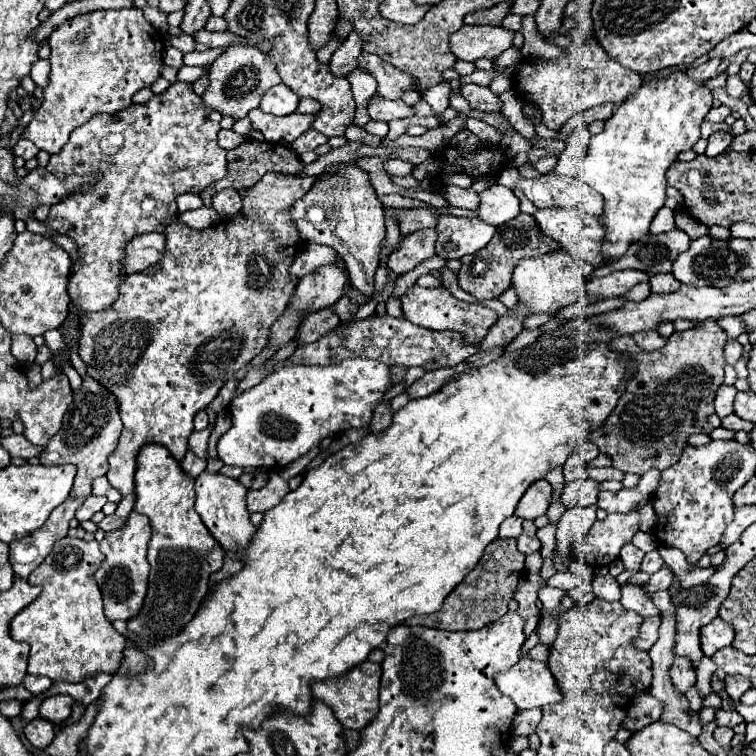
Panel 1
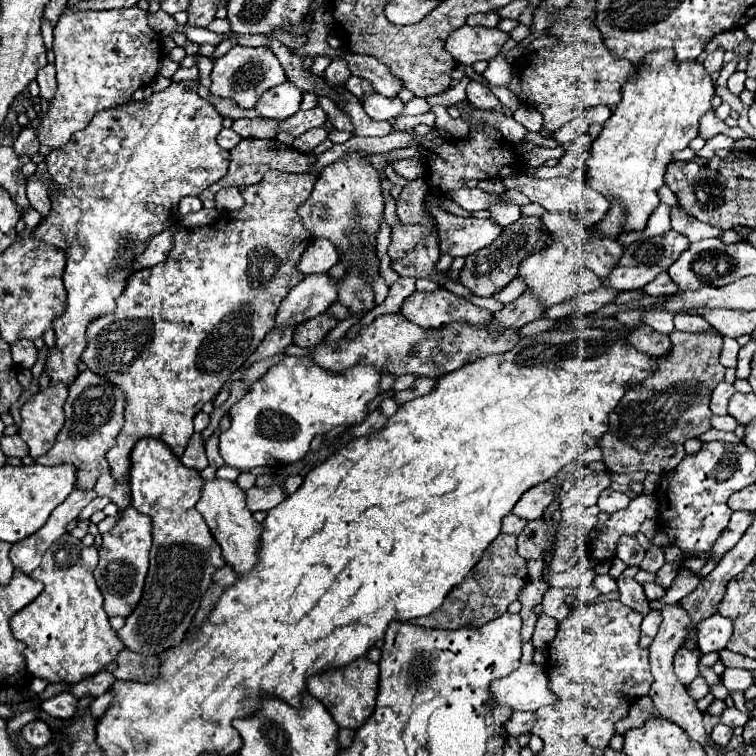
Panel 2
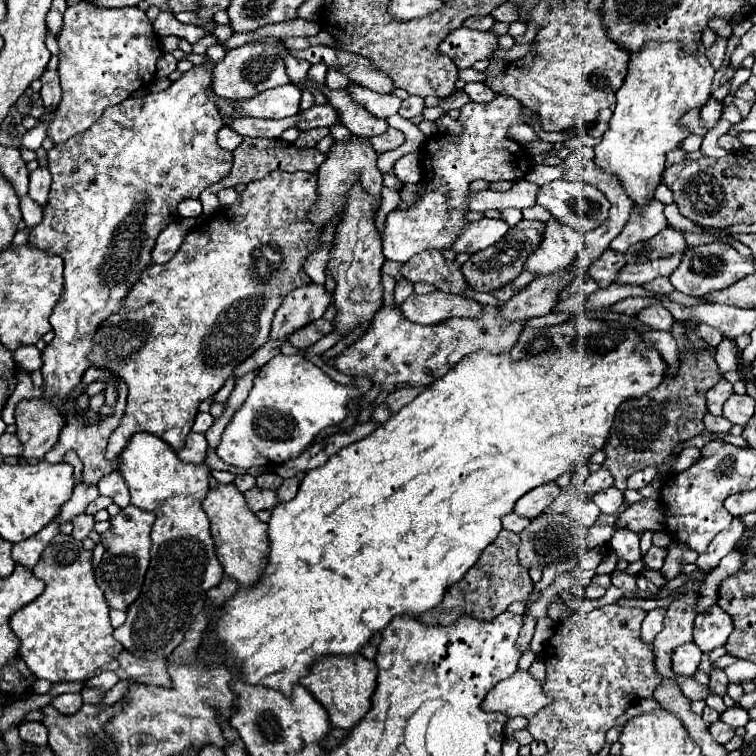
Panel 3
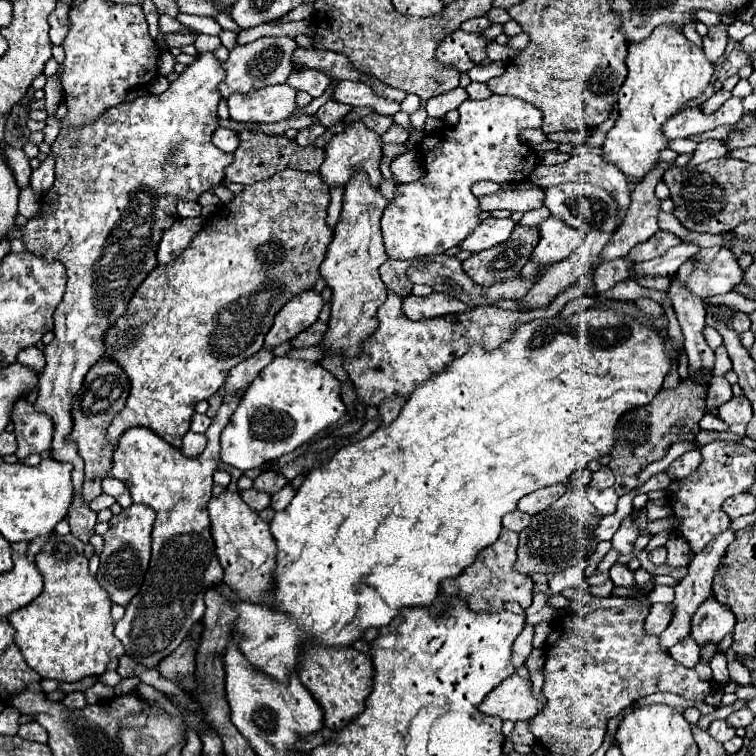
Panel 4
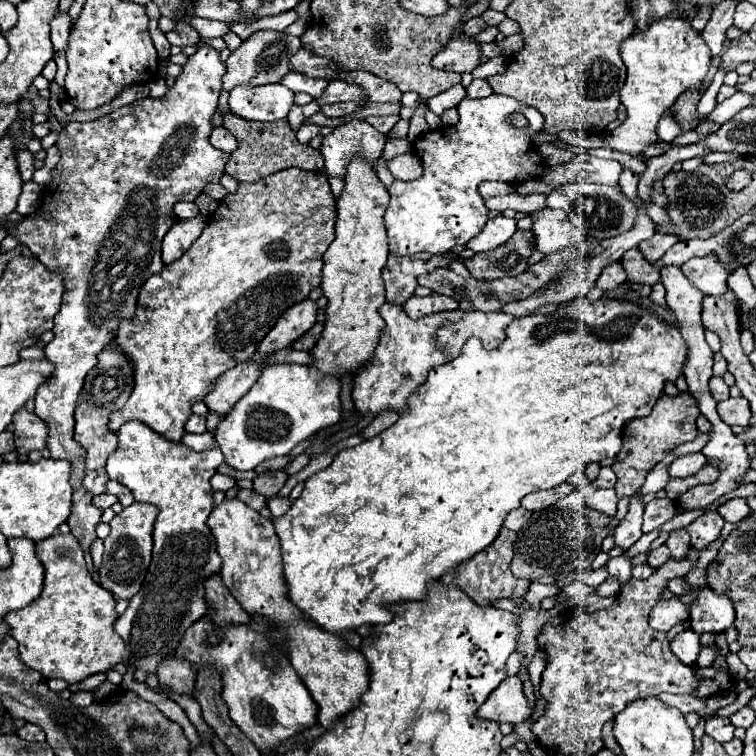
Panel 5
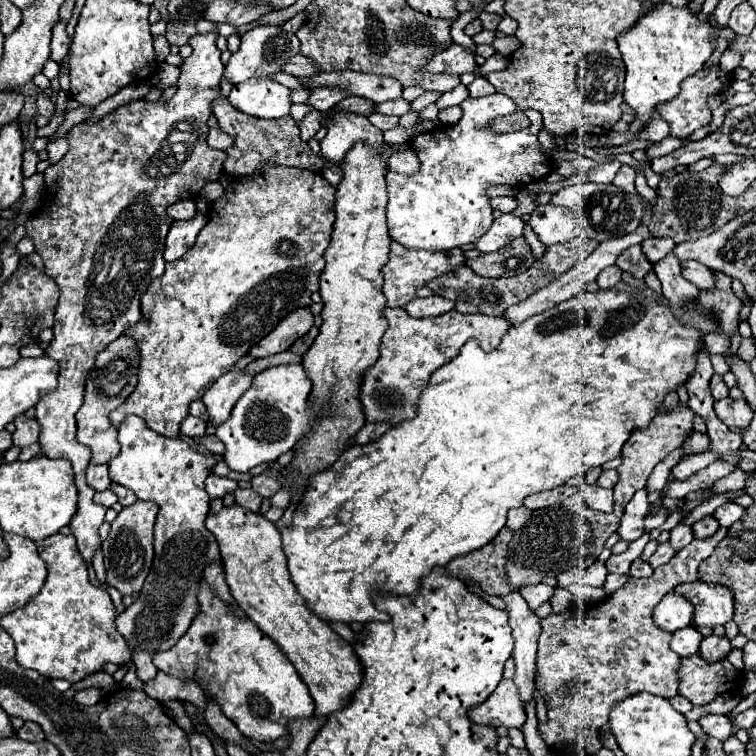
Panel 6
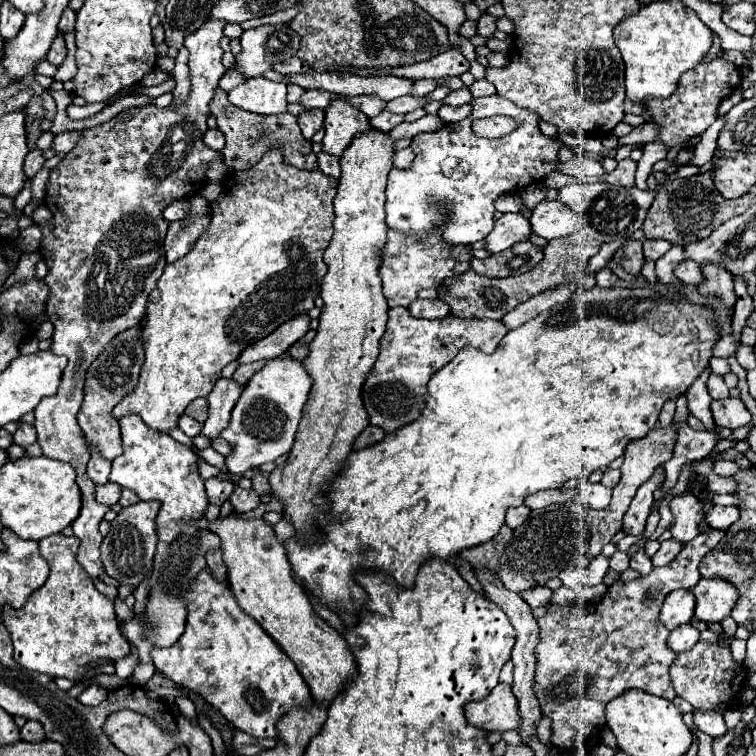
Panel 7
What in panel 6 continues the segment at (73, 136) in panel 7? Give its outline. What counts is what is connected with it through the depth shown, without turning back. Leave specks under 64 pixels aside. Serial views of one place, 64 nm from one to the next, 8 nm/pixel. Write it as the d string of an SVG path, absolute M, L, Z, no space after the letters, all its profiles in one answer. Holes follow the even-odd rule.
M62 136L62 138L56 138L56 140L52 140L50 144L48 144L48 158L50 158L50 162L52 164L56 164L66 152L68 152L68 138L66 136Z

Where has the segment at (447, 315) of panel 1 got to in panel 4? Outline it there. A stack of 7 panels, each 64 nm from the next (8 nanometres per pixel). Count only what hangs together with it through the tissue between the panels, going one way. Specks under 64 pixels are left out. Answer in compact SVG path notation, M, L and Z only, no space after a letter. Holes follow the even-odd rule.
M432 292L430 296L424 296L424 298L418 298L418 296L410 294L404 300L402 310L410 320L422 320L422 318L436 318L436 316L456 314L456 312L466 310L466 306L460 304L460 300L456 300L448 294Z

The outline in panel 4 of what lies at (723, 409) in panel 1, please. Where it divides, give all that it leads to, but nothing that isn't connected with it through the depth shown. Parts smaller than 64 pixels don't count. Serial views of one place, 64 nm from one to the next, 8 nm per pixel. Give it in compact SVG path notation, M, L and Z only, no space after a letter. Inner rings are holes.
M712 376L710 386L708 386L708 398L706 404L710 408L718 408L720 404L728 402L732 398L732 386L724 376Z

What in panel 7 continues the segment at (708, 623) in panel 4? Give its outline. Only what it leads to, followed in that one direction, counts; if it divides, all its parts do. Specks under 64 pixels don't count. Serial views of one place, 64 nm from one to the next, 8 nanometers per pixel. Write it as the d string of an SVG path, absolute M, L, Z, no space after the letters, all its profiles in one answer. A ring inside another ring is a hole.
M700 578L690 590L696 596L696 618L702 622L720 622L738 600L738 588L722 578Z

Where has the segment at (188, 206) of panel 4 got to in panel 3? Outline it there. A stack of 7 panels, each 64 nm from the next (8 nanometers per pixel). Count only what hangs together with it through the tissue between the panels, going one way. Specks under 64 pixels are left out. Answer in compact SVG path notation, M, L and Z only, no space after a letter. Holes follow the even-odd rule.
M184 200L178 204L178 214L184 218L192 218L192 216L200 216L202 214L202 204L198 200Z

